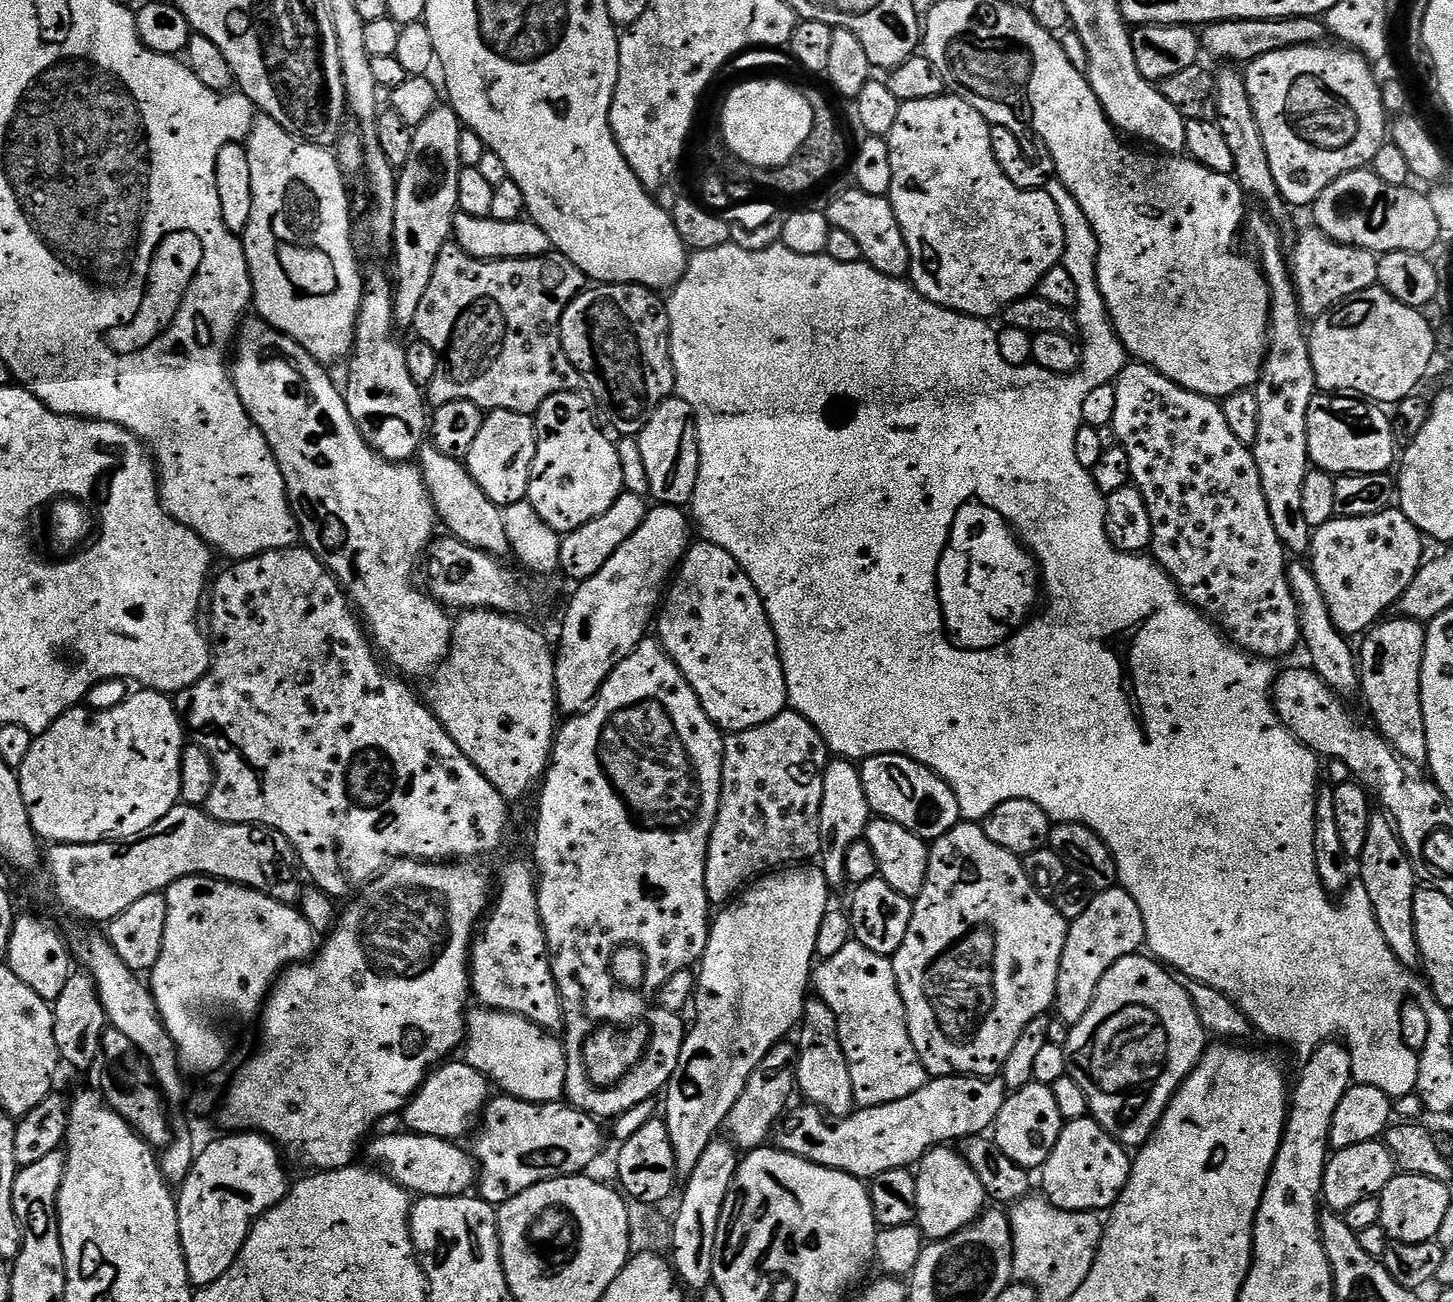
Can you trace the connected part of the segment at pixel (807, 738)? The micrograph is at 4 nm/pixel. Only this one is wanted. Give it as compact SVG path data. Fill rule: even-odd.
M791 710L779 712L762 726L724 736L720 809L708 843L706 862L709 905L727 905L741 889L751 885L757 878L785 866L815 861L819 857L822 782L829 763L828 746L818 730L805 716Z

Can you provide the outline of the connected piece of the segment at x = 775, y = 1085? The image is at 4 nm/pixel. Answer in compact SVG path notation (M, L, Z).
M781 1042L775 1044L762 1058L760 1065L750 1074L748 1085L738 1094L738 1102L730 1110L726 1121L726 1132L731 1143L735 1144L741 1153L755 1152L769 1143L780 1115L784 1116L789 1111L792 1103L792 1092L797 1091L796 1087L796 1057L798 1048L795 1043Z

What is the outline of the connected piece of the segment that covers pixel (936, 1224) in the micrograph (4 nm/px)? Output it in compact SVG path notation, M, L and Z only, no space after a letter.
M955 1147L933 1148L918 1165L918 1214L916 1223L929 1241L945 1240L962 1229L979 1221L985 1211L986 1195L982 1182L978 1180L964 1157Z

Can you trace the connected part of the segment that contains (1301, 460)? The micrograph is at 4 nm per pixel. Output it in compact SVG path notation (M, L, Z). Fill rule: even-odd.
M1263 211L1247 217L1246 236L1256 240L1260 247L1259 267L1268 281L1268 292L1272 295L1270 313L1270 347L1260 383L1254 391L1258 398L1260 422L1258 438L1254 445L1256 465L1262 478L1262 490L1266 494L1266 506L1270 510L1270 522L1284 543L1285 549L1293 557L1309 551L1312 546L1313 528L1306 522L1306 513L1302 510L1302 486L1306 483L1306 474L1310 470L1308 458L1308 434L1306 420L1310 402L1318 395L1314 362L1308 345L1309 333L1300 325L1302 313L1300 298L1296 295L1296 282L1290 267L1289 257L1280 241L1280 232L1271 215Z

